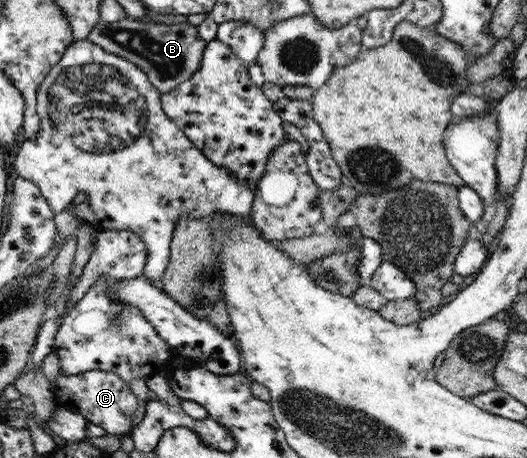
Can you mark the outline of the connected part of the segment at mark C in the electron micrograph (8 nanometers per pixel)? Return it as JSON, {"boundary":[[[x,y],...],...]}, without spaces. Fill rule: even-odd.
{"boundary":[[[89,370],[83,374],[62,375],[51,382],[52,396],[56,408],[73,411],[100,426],[109,435],[129,434],[133,428],[133,413],[137,411],[139,398],[131,392],[130,386],[117,374],[105,370]]]}

